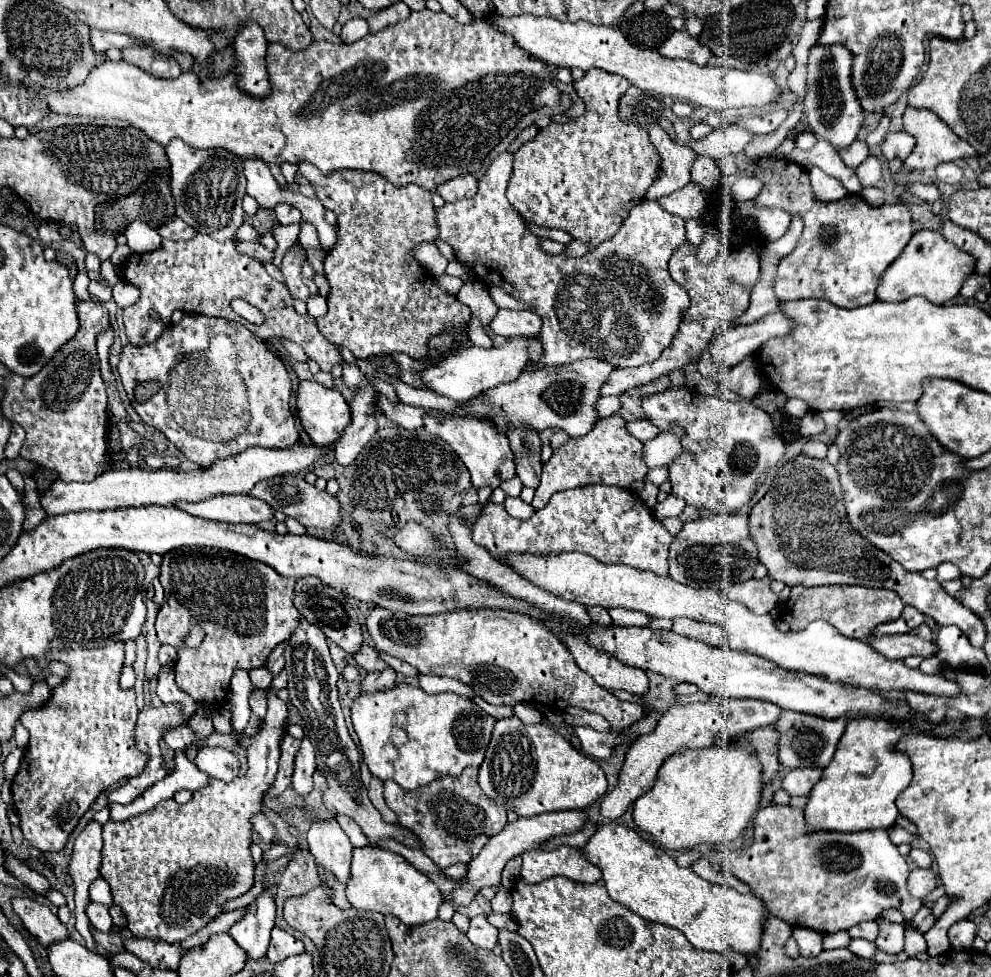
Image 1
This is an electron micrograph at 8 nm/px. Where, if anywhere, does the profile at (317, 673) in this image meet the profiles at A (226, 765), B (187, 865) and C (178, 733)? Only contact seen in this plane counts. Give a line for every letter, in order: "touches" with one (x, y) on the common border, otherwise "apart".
A: apart
B: touches (287, 677)
C: apart

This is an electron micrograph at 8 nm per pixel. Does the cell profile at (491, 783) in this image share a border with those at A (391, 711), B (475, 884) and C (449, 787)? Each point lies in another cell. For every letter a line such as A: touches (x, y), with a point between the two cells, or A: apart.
A: touches (488, 743)
B: touches (551, 811)
C: touches (486, 794)

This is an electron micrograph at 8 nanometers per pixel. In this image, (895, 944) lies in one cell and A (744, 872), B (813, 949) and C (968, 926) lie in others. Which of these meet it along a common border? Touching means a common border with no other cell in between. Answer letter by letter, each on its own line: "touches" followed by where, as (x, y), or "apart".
A: touches (903, 935)
B: apart
C: apart

